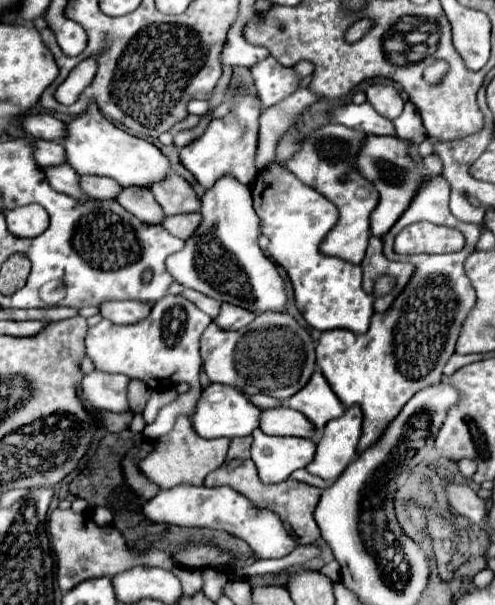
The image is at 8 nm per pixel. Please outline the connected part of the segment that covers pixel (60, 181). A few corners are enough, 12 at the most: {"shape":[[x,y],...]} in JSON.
{"shape":[[46,166],[48,184],[74,198],[86,198],[78,174],[68,166]]}

